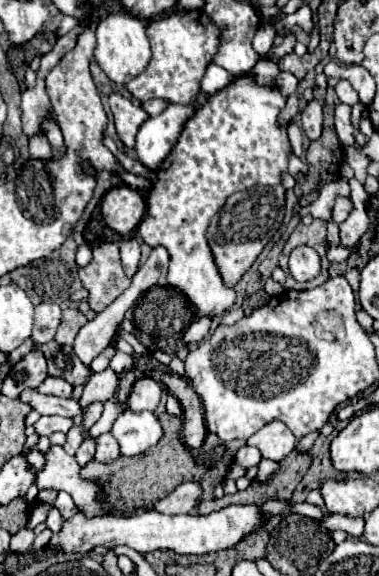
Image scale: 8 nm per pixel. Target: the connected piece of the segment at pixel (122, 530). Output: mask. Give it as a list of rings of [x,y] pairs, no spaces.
[[[270,499],[262,507],[232,505],[232,507],[214,511],[214,513],[204,515],[204,517],[164,515],[158,511],[138,511],[130,517],[116,517],[116,515],[86,517],[84,513],[76,513],[74,517],[64,521],[64,525],[58,533],[52,535],[46,549],[54,549],[54,551],[62,551],[62,553],[88,553],[94,547],[110,549],[116,545],[126,545],[126,547],[130,547],[142,555],[146,555],[148,551],[156,551],[156,549],[172,549],[176,553],[204,555],[204,553],[212,553],[212,551],[220,551],[220,549],[228,549],[228,547],[236,545],[244,535],[248,535],[248,531],[252,531],[252,527],[256,527],[256,519],[260,519],[260,513],[276,517],[276,515],[282,515],[286,511],[300,513],[300,515],[312,517],[312,519],[320,519],[324,515],[314,505],[296,503],[296,505],[288,507],[288,503],[280,503],[278,499]]]

